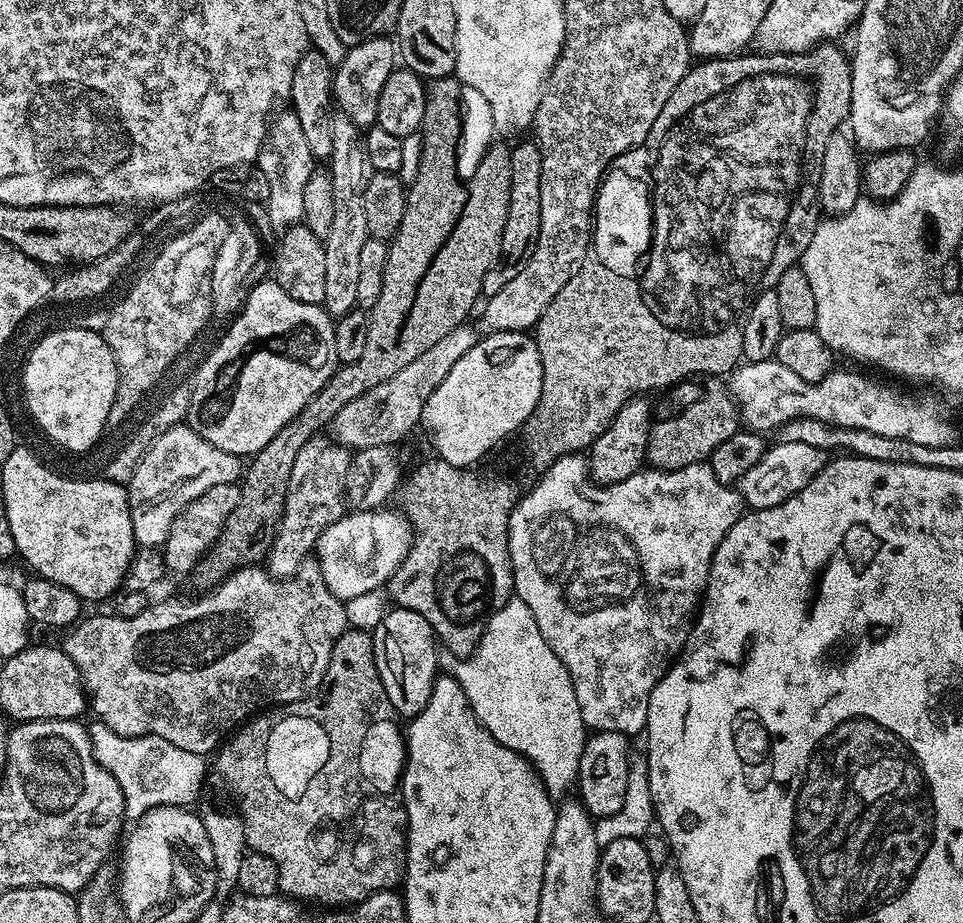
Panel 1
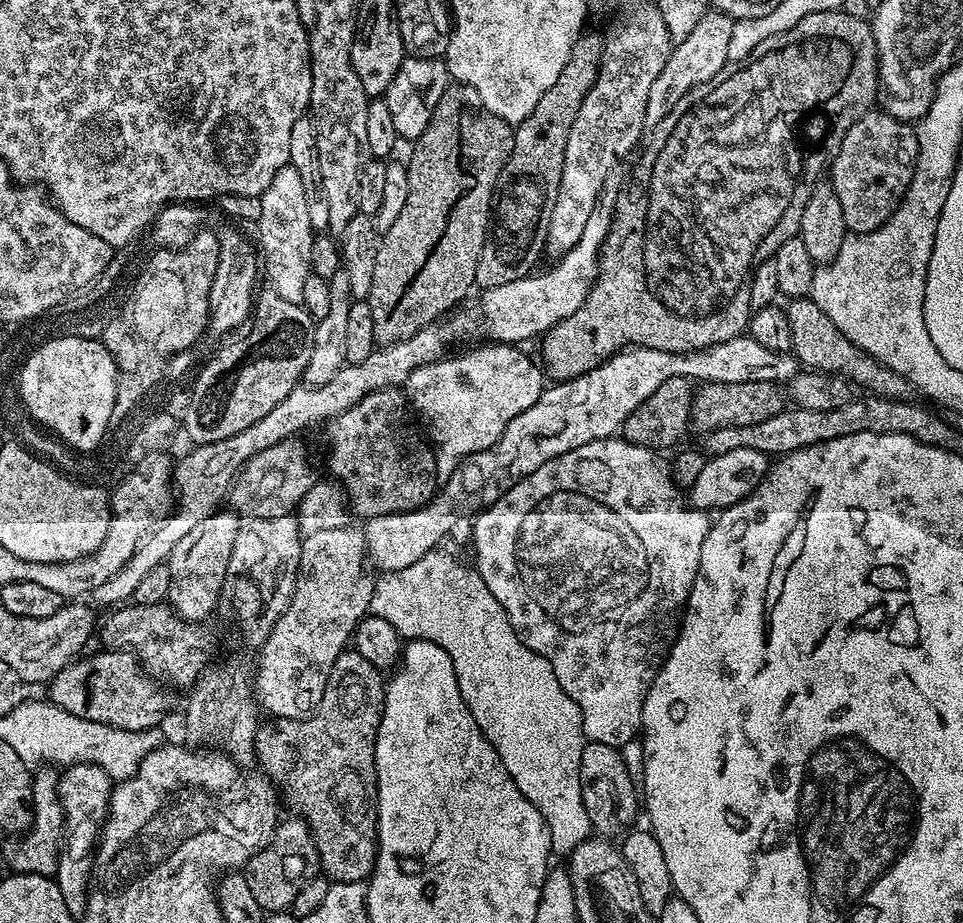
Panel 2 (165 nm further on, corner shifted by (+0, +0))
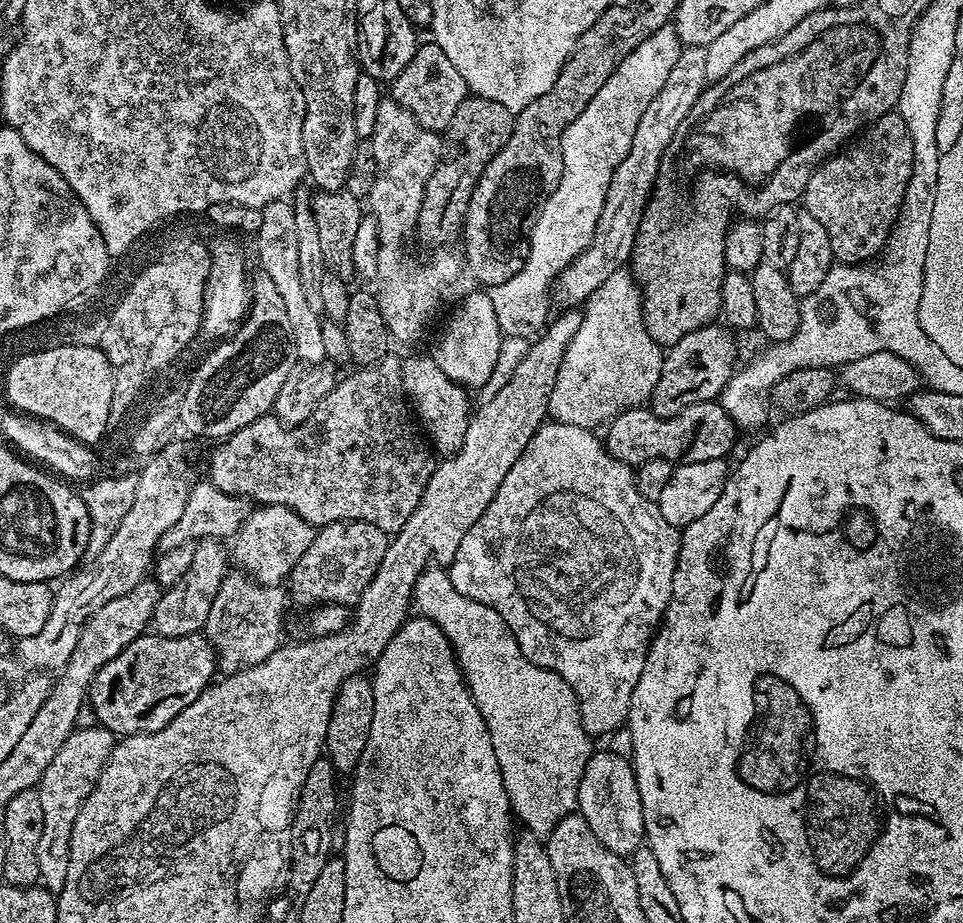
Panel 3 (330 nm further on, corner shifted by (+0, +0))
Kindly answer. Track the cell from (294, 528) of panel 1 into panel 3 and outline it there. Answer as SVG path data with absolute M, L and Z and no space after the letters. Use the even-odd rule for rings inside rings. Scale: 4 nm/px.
M240 570L229 571L224 577L214 598L214 606L210 606L210 618L206 618L202 629L216 652L216 663L221 673L231 674L258 666L258 662L266 662L274 650L282 647L285 639L284 596L286 600L283 587L259 584Z

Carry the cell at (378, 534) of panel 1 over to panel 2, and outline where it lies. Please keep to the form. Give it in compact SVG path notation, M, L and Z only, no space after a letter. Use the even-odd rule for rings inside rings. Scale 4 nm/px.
M747 334L736 336L730 341L724 341L718 345L712 345L704 351L668 353L664 350L648 349L639 346L629 347L621 350L615 356L609 356L603 364L598 365L594 370L590 370L581 376L574 376L570 380L562 380L545 387L544 393L530 406L530 410L522 410L510 426L490 446L481 452L470 454L450 474L448 480L443 481L442 487L432 497L431 501L423 508L415 508L409 512L395 512L385 516L374 516L367 521L368 525L363 525L362 531L364 540L368 544L368 558L373 565L380 567L381 573L397 572L412 563L418 562L422 554L431 552L433 548L441 543L440 539L455 526L459 520L475 517L484 511L485 508L502 498L506 490L510 490L518 482L522 482L524 476L534 474L538 466L574 450L578 446L586 446L595 440L607 440L615 437L623 429L626 418L662 386L669 378L684 376L693 382L703 382L704 384L717 384L718 382L790 382L796 377L798 371L798 361L791 352L775 352L766 350L759 342L754 342L754 338Z

